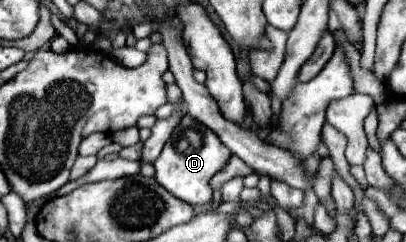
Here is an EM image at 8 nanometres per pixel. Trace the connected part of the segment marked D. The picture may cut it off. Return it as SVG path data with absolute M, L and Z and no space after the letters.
M184 116L172 132L170 142L164 146L162 154L154 162L154 178L178 200L190 206L204 206L212 200L212 188L208 186L208 182L228 162L228 158L228 148L224 148L220 138L214 132L210 132L210 128L204 128L204 124L200 124L192 116Z

